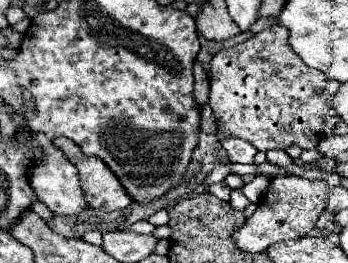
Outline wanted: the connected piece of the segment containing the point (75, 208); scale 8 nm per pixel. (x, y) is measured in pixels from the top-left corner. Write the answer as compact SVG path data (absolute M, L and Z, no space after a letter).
M35 134L35 138L39 140L45 158L33 166L33 174L29 176L31 186L35 190L35 194L39 196L39 200L55 214L55 216L75 216L81 214L89 204L85 202L83 196L83 188L79 184L79 172L75 166L67 164L69 160L65 160L65 156L61 156L61 152L53 146L53 142L45 136L45 134Z

